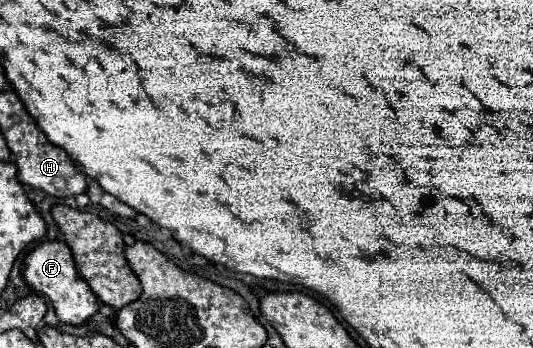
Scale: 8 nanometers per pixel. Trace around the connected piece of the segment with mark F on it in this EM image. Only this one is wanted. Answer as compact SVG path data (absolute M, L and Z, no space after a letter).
M45 241L45 243L37 245L25 257L25 267L21 271L21 277L25 279L25 283L35 293L47 297L53 303L55 313L57 313L57 317L63 323L79 325L79 323L89 319L99 309L99 299L93 295L89 285L83 281L79 271L75 269L75 261L73 261L71 249L65 243L61 243L61 241Z

